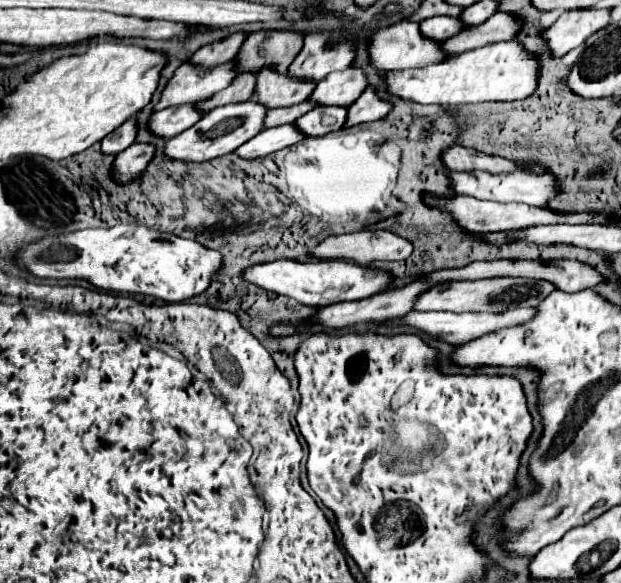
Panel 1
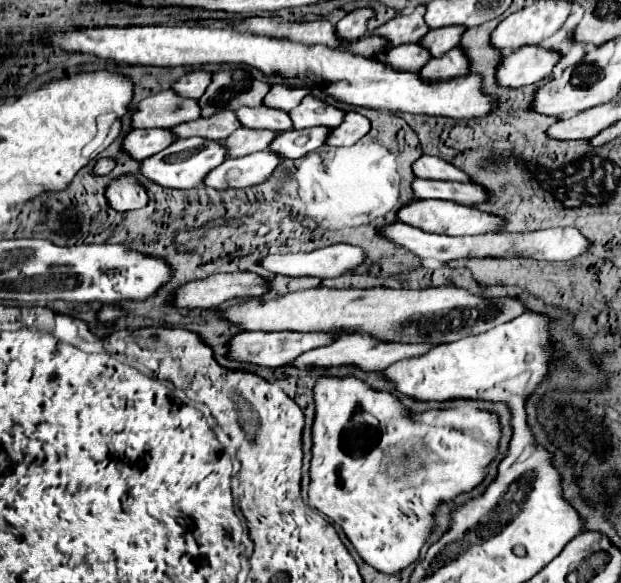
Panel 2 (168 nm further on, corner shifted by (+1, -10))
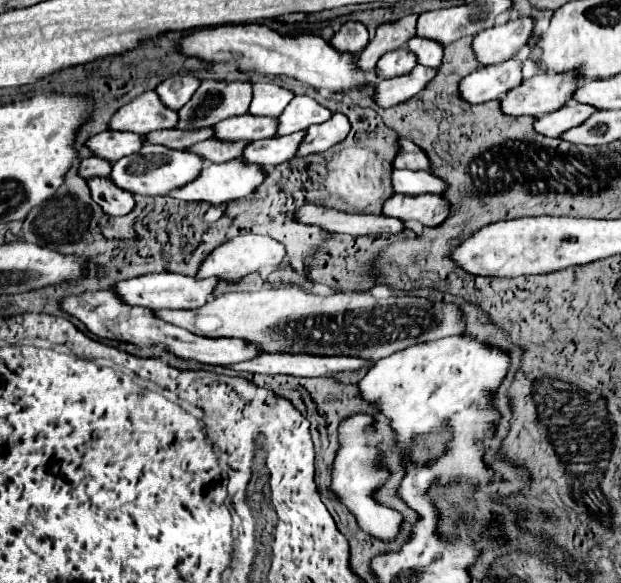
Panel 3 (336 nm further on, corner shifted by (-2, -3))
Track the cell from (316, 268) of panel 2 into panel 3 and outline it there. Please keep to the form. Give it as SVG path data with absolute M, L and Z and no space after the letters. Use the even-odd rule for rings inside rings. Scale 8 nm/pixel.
M242 235L242 237L232 237L224 241L218 249L214 249L210 255L202 259L202 265L196 273L196 277L216 277L218 283L238 283L242 277L262 271L262 269L274 269L278 267L286 257L284 245L280 245L272 237L262 237L262 235Z

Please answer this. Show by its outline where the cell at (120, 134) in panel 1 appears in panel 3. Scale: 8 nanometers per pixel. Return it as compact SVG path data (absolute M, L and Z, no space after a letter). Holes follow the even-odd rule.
M88 157L80 161L78 173L82 179L92 179L92 177L108 177L110 175L110 161L100 159L100 157Z

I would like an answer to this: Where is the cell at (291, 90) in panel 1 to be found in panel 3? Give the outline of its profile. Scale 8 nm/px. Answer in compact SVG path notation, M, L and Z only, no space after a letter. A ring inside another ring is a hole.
M240 115L230 117L218 125L214 125L214 139L218 141L248 141L254 143L258 139L272 137L276 131L276 119L272 117L254 117L254 115Z

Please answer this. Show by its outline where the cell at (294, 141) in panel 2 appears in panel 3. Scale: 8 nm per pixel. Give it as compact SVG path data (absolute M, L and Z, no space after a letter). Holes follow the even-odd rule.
M292 133L286 137L270 137L262 141L254 141L246 147L242 153L242 161L250 161L252 165L262 165L262 167L274 167L284 161L290 161L296 155L296 149L302 141L304 133Z

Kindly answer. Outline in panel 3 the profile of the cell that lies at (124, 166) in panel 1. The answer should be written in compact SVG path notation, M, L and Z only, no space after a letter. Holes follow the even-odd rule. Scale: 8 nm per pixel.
M90 179L88 181L92 199L102 207L102 211L110 217L128 215L134 209L134 197L128 191L118 189L110 179Z

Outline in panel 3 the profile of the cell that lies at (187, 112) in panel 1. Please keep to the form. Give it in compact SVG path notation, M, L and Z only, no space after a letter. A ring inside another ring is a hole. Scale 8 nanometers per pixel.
M102 131L86 141L86 147L94 157L102 157L106 161L118 161L130 153L136 153L144 139L136 133L126 131Z

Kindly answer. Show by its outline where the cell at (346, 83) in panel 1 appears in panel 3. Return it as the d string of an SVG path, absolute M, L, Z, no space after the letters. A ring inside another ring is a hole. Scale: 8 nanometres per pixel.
M294 97L278 117L278 129L274 137L284 137L296 131L304 131L310 125L324 123L332 113L318 105L312 97Z

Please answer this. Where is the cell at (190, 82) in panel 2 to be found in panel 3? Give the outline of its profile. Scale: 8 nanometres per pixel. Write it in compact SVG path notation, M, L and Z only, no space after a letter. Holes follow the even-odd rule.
M174 75L162 81L154 91L158 93L164 107L178 111L182 105L186 105L192 99L198 85L200 81L194 75Z

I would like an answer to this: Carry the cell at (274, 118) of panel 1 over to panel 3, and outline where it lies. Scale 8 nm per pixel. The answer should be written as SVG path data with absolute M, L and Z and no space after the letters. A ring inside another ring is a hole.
M206 139L202 143L196 143L192 147L188 147L186 151L198 153L198 157L202 157L208 163L222 163L222 161L230 161L234 157L242 155L242 149L248 143L244 141L236 141L236 143L224 143L224 141L214 141L214 139Z

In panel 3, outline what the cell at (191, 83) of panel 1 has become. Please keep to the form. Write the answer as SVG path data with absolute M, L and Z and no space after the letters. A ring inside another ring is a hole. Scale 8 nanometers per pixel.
M144 91L140 97L120 107L112 115L108 129L148 135L150 131L170 129L176 123L178 123L178 113L164 107L154 91Z

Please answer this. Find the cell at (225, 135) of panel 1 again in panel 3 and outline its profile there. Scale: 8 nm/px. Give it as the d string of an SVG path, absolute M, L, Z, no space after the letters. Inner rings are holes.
M142 145L142 149L138 153L132 153L128 157L122 157L120 161L116 161L112 165L110 171L110 179L114 181L114 185L118 185L118 189L126 189L132 195L166 195L172 189L178 189L190 181L194 181L194 177L198 177L200 169L202 169L204 161L188 151L174 151L162 145Z

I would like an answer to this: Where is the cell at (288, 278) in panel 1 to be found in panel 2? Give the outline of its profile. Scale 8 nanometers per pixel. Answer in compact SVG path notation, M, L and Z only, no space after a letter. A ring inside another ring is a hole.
M253 272L215 274L205 280L193 280L177 290L173 304L179 308L213 308L233 298L261 298L269 292L269 280Z

